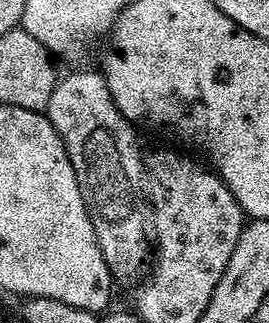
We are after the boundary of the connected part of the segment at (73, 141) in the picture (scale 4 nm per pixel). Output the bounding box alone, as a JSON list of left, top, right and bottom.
[44,70,152,281]

